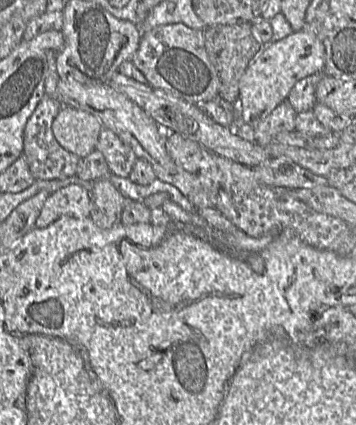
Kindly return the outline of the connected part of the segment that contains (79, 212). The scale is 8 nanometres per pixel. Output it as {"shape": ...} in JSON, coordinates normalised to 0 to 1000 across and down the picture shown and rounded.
{"shape":[[[188,435],[129,468],[101,518],[98,536],[126,536],[174,508],[247,511],[258,485],[253,447],[233,435]]]}

